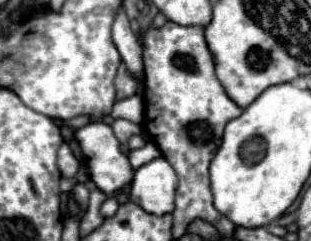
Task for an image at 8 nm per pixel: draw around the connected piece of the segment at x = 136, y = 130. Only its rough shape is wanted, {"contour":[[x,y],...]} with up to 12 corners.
{"contour":[[116,119],[112,125],[120,149],[130,153],[128,139],[142,135],[140,125],[126,119]]}

